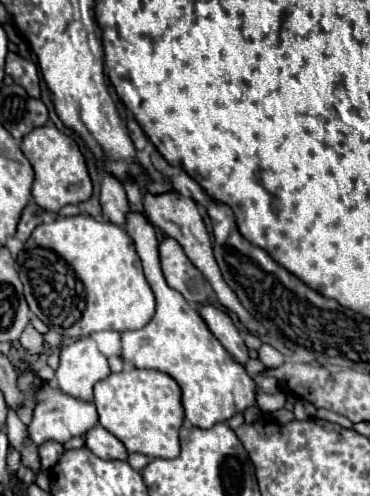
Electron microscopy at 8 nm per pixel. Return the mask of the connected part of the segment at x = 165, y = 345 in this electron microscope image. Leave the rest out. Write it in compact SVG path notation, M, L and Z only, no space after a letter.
M129 210L125 218L125 230L131 236L135 250L141 258L145 278L155 294L157 312L153 320L133 332L121 334L123 360L135 368L151 368L169 374L183 392L185 418L197 428L211 428L219 422L227 422L235 414L243 414L249 406L257 406L257 384L245 372L245 368L231 358L223 344L209 332L203 318L187 300L173 290L161 272L159 252L157 252L157 230L147 220L145 214Z

